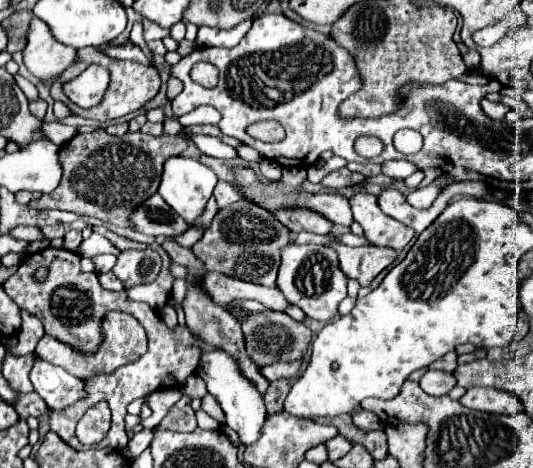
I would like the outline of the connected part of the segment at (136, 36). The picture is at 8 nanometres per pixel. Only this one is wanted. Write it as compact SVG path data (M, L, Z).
M135 22L134 25L132 26L132 30L130 32L130 39L134 42L137 43L137 45L140 45L140 48L148 57L152 57L152 51L148 49L148 45L144 43L144 38L143 38L143 25L141 22Z

